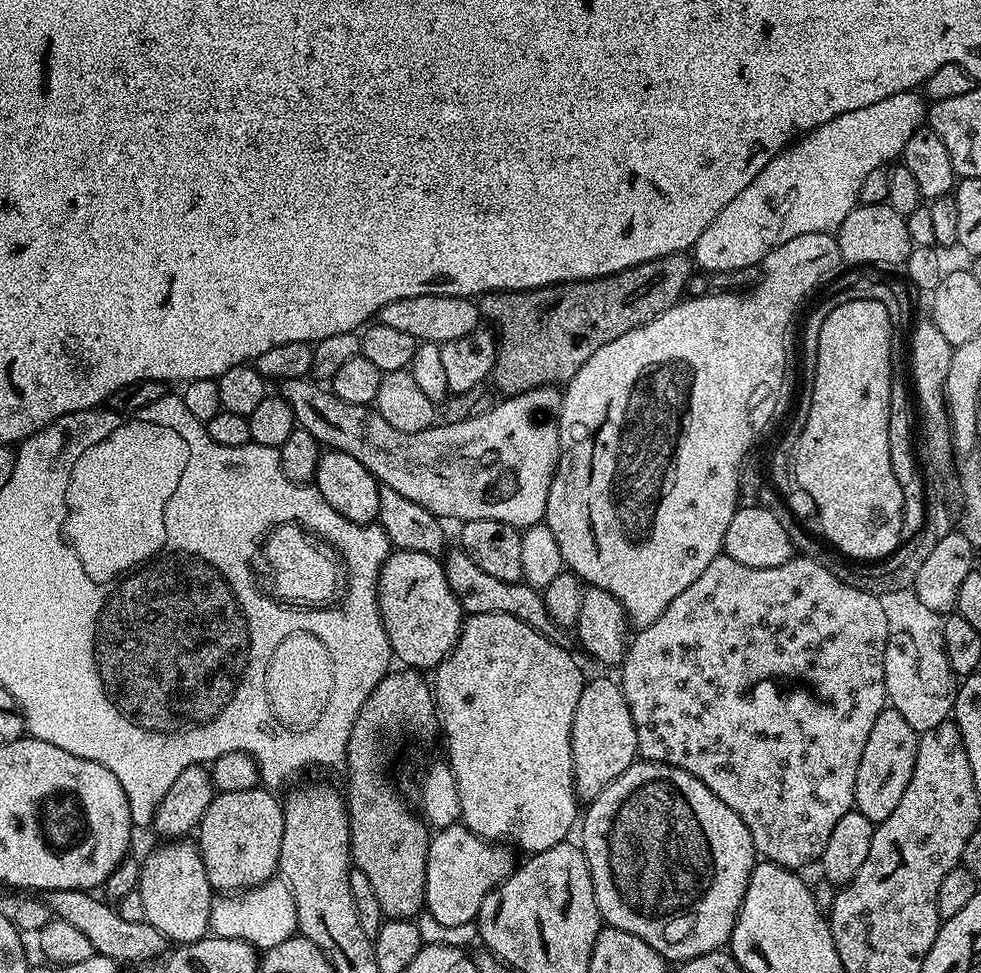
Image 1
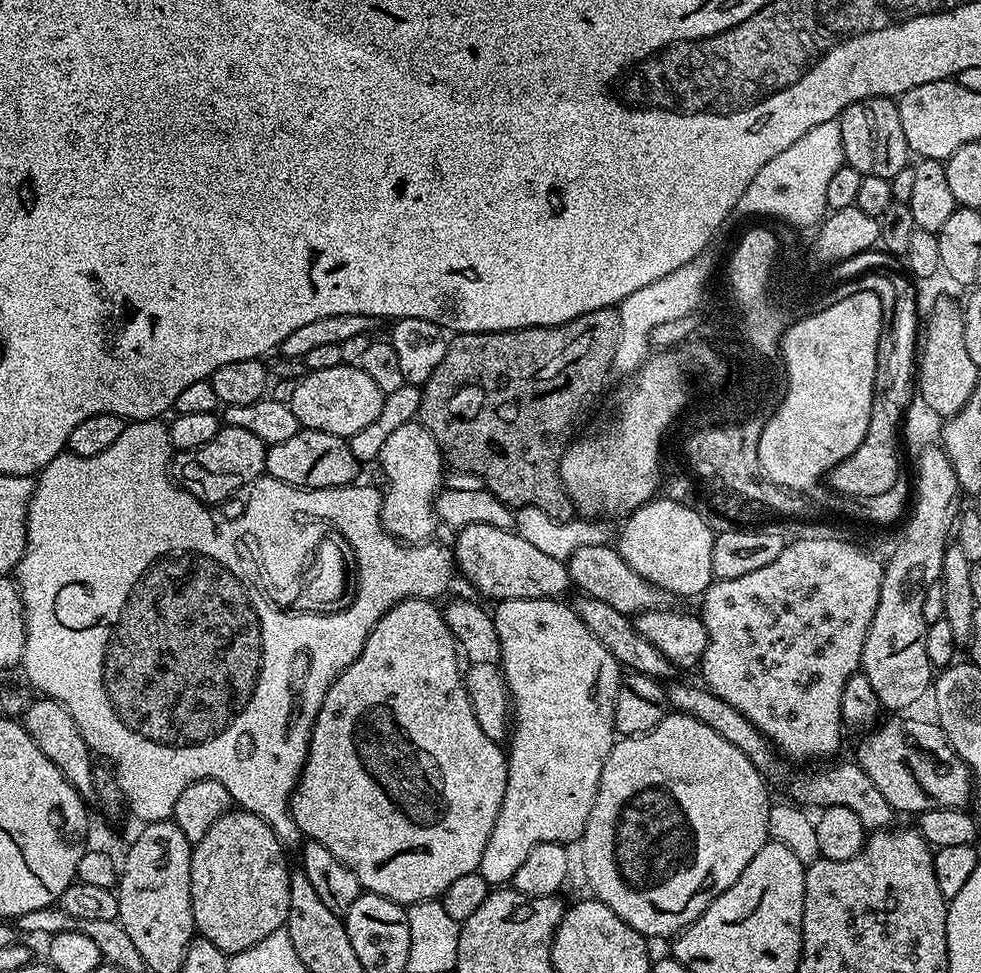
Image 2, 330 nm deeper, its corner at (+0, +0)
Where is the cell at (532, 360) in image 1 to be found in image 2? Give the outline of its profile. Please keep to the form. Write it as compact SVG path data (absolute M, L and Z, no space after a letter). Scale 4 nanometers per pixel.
M615 307L587 312L565 324L545 328L453 335L447 354L422 385L419 423L434 434L451 467L453 464L460 472L481 476L487 491L509 508L539 508L549 521L568 522L564 520L571 518L574 505L564 489L560 463L577 435L576 427L604 392L608 372L613 371L619 337L620 313Z

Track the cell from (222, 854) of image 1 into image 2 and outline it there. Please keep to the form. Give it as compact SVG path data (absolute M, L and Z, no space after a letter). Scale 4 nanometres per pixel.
M230 810L214 826L206 838L202 838L192 849L190 862L190 894L196 932L225 954L241 952L254 942L262 942L266 934L281 931L287 925L290 910L290 867L284 861L285 845L274 834L274 830L253 812Z

